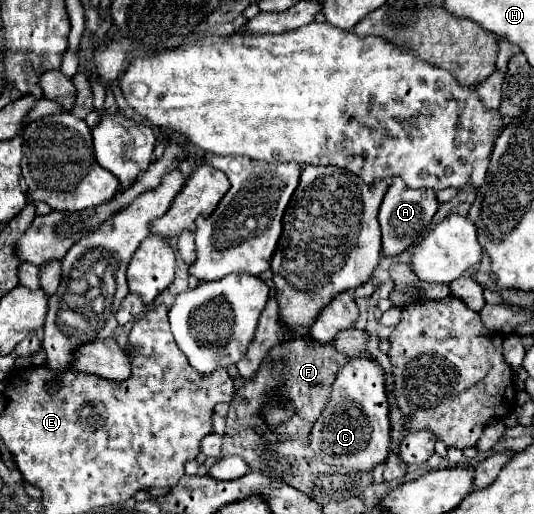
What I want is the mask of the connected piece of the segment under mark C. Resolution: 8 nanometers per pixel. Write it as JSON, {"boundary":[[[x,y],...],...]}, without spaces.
{"boundary":[[[352,358],[340,368],[330,400],[310,434],[310,446],[324,462],[368,472],[386,460],[390,450],[390,422],[384,380],[384,368],[368,358]]]}

